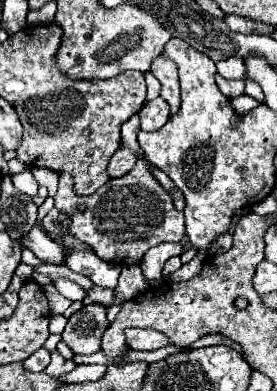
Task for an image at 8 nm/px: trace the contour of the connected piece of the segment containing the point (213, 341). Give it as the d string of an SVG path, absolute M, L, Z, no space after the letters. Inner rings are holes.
M207 335L195 341L195 345L189 345L189 349L199 349L199 347L209 347L209 345L227 345L227 347L235 347L239 353L243 353L243 347L223 335Z

